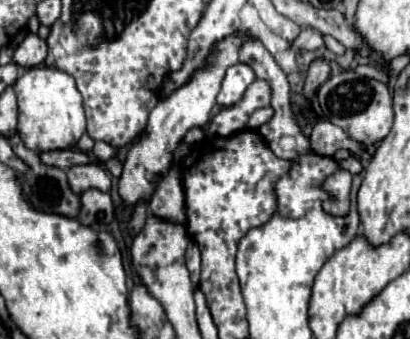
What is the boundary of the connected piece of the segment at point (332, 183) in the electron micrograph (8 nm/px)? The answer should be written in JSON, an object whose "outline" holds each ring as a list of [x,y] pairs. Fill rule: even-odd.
{"outline":[[[337,171],[323,183],[323,189],[333,195],[335,207],[343,207],[343,215],[349,211],[349,189],[351,189],[351,175],[347,171]]]}

